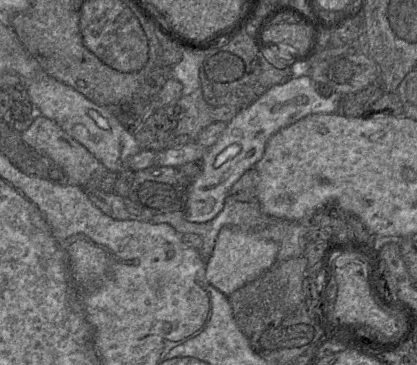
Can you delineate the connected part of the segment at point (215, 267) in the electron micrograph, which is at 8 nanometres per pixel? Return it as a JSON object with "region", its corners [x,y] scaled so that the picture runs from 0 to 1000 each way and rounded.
{"region":[[[542,616],[528,630],[513,685],[494,721],[494,764],[506,784],[549,811],[650,737],[664,718],[667,682],[657,660],[612,649],[571,622]]]}

